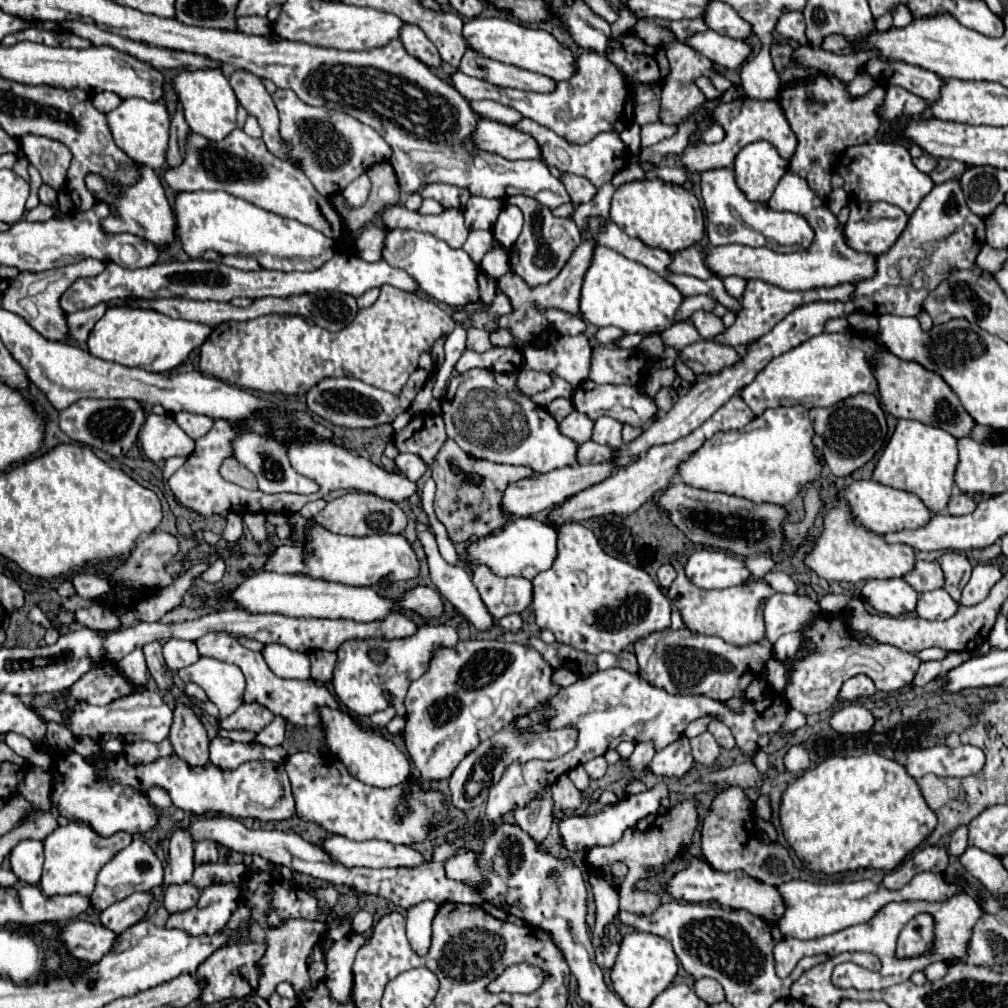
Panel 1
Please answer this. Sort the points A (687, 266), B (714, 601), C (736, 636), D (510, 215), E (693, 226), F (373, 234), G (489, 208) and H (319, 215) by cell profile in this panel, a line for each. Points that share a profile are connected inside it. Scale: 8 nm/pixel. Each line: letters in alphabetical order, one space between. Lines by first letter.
A
B C
D
E
F
G
H

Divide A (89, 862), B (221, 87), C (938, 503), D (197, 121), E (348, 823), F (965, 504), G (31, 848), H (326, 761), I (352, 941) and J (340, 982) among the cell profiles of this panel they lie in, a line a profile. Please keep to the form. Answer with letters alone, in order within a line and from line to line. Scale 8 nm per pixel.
A
B D
C
E H
F
G
I J

